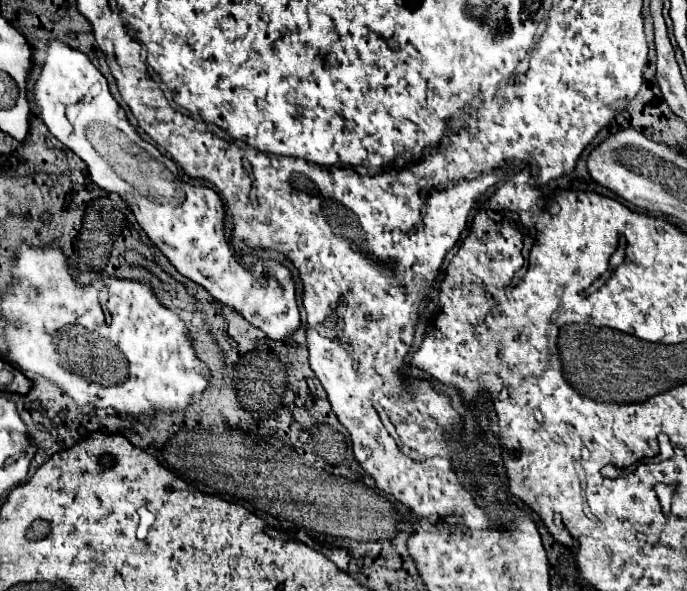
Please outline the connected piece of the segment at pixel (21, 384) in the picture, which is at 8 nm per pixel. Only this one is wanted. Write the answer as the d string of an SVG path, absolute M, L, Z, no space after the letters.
M14 372L14 392L26 394L30 388L32 388L32 382L22 372Z

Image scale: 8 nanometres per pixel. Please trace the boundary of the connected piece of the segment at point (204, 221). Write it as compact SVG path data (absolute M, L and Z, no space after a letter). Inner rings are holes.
M50 42L48 60L34 86L34 100L40 106L42 120L46 122L52 136L88 164L90 176L100 188L120 194L130 204L146 236L160 248L160 252L182 276L206 288L218 302L234 308L272 340L282 340L298 330L300 314L296 306L294 280L288 268L270 260L264 262L263 270L263 262L258 260L252 271L248 272L236 260L236 256L230 254L232 250L226 242L224 230L226 212L220 196L206 186L192 186L184 182L180 178L180 172L174 166L168 166L168 162L172 162L170 158L160 154L140 136L136 144L124 134L136 130L130 126L126 112L112 98L106 78L98 72L98 68L88 60L86 54L62 42ZM130 184L140 188L142 194L136 192L136 188L132 188ZM152 190L160 190L160 194L164 190L164 194L168 196L168 204L156 204L156 200L148 200L148 196L144 194L158 194Z

